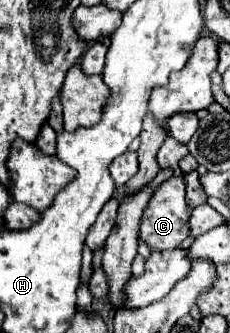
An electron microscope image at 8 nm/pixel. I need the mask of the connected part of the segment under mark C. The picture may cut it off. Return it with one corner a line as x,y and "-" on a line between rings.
169,177
153,191
153,195
143,211
139,239
145,241
151,251
177,249
183,243
183,239
189,237
189,219
191,219
191,207
185,201
183,177

